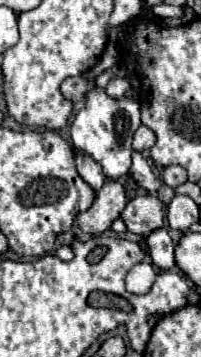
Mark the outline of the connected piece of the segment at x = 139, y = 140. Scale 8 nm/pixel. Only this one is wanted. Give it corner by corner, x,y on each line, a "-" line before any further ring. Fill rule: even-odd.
140,125
134,133
134,139
132,139
132,149
134,151
148,151
152,145
156,143
156,135
152,129
148,129
146,125

